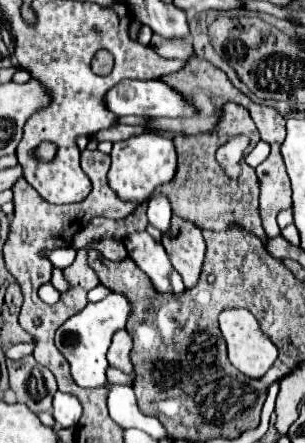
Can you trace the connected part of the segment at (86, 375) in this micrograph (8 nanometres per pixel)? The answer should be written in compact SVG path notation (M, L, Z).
M109 294L99 304L87 304L83 312L71 316L61 330L55 334L55 346L61 350L61 354L67 358L71 366L71 376L81 388L97 388L107 386L105 370L107 370L107 348L111 342L111 336L115 330L125 328L125 320L129 316L129 302L121 294Z

